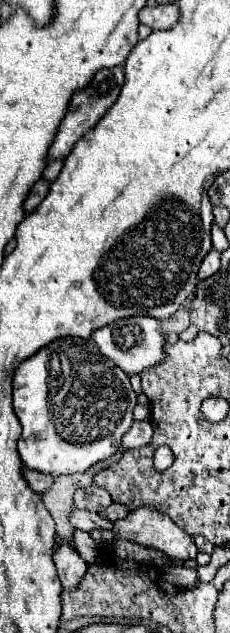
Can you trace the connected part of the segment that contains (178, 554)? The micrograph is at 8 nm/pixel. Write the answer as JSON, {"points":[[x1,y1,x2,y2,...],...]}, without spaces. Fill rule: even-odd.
{"points":[[147,506,129,512,129,516,119,520,113,530,121,538,157,548,179,560,191,560,197,554,197,546,187,532,173,524,169,516]]}

